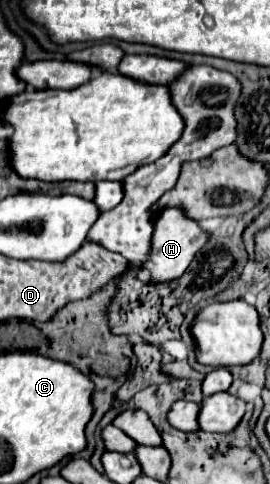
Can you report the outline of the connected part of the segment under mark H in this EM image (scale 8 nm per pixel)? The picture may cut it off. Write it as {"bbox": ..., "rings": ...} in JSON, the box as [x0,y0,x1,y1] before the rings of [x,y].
{"bbox":[141,209,209,285],"rings":[[[181,209],[161,211],[155,217],[155,231],[151,237],[149,257],[141,265],[141,269],[149,271],[149,283],[157,285],[157,283],[165,283],[165,281],[173,281],[173,279],[181,277],[185,273],[185,269],[189,267],[189,263],[193,261],[195,253],[201,249],[201,245],[205,245],[207,239],[209,239],[209,235],[201,231],[197,221],[189,221],[185,217],[185,213],[181,213]]]}

